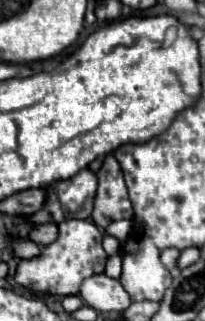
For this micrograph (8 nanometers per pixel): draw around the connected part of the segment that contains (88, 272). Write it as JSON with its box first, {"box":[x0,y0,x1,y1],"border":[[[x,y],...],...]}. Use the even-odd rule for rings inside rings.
{"box":[16,219,106,295],"border":[[[66,219],[58,225],[58,239],[44,247],[44,253],[36,257],[36,261],[20,261],[16,267],[16,283],[40,293],[50,295],[78,295],[80,283],[92,275],[104,273],[106,267],[106,251],[102,249],[102,231],[92,221],[82,219]]]}

